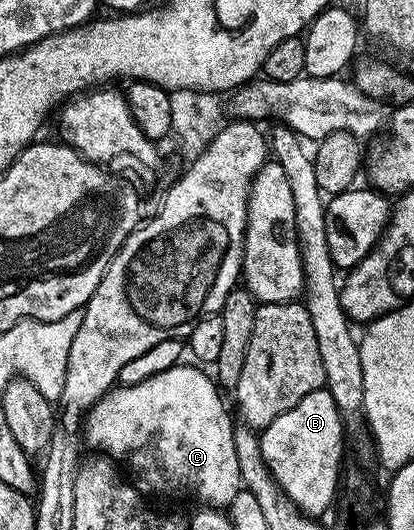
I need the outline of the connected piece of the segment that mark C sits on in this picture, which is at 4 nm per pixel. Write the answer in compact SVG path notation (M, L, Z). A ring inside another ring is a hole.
M177 365L166 369L162 373L154 373L154 377L146 377L146 381L138 381L138 385L130 385L125 387L117 385L103 395L92 408L88 410L82 424L82 439L85 444L92 446L91 450L96 453L103 453L109 459L117 464L128 466L127 474L130 476L130 482L137 491L141 493L149 493L153 491L156 495L193 495L197 499L197 504L205 507L215 507L217 509L228 509L231 502L234 501L235 495L241 491L242 484L240 481L240 470L238 469L238 449L236 448L236 427L232 419L228 416L228 411L224 408L224 401L220 397L221 388L214 382L213 376L208 375L207 370L201 369L199 366L184 367L185 365Z

